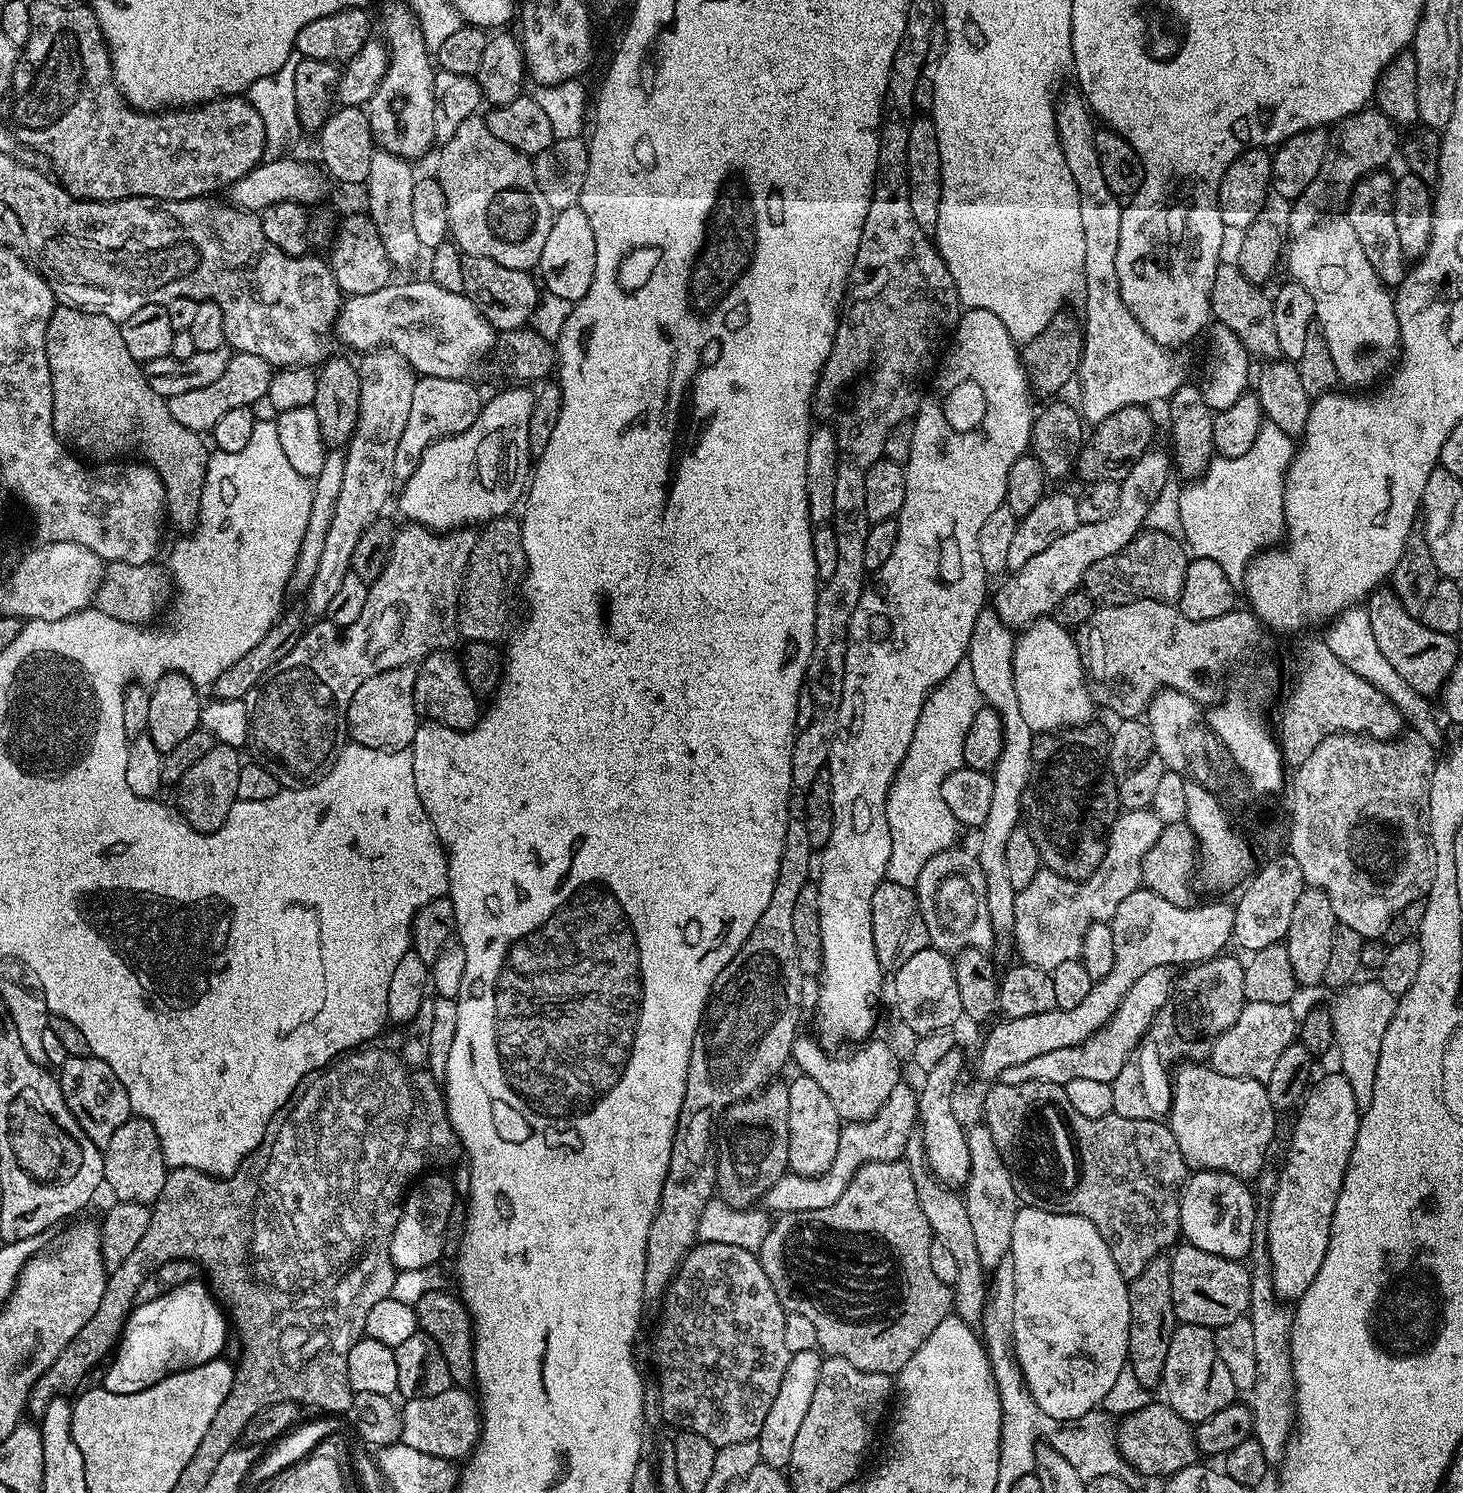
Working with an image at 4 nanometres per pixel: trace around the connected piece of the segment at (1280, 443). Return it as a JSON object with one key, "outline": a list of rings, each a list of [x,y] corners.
{"outline":[[[1265,423],[1262,446],[1246,450],[1242,458],[1213,458],[1204,475],[1191,481],[1181,496],[1176,482],[1169,481],[1146,514],[1144,528],[1182,538],[1193,557],[1209,556],[1226,570],[1226,578],[1232,584],[1243,585],[1244,570],[1253,556],[1279,545],[1285,535],[1284,479],[1293,455],[1293,437],[1282,434],[1278,426]]]}

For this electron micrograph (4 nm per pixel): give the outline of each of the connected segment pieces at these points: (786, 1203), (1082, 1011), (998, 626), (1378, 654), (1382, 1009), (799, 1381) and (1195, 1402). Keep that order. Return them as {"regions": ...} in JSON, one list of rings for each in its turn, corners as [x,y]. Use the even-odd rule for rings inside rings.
{"regions":[[[[900,1083],[890,1094],[888,1101],[880,1107],[878,1114],[870,1120],[848,1122],[840,1129],[838,1154],[834,1158],[834,1166],[821,1176],[797,1176],[786,1174],[770,1186],[770,1190],[762,1197],[763,1207],[773,1208],[773,1213],[809,1212],[822,1210],[826,1206],[834,1206],[846,1186],[856,1177],[858,1170],[870,1162],[894,1162],[901,1159],[909,1138],[914,1134],[918,1122],[917,1093],[915,1089]]],[[[1143,886],[1137,888],[1134,894],[1130,894],[1130,898],[1124,898],[1110,921],[1114,934],[1114,966],[1110,968],[1110,974],[1106,974],[1106,978],[1095,981],[1090,994],[1086,994],[1082,1006],[1074,1006],[1074,1010],[1053,1010],[1046,1014],[1030,1014],[1030,1018],[1014,1018],[1013,1020],[1004,1018],[1001,1019],[1001,1024],[993,1023],[991,1025],[993,1028],[989,1032],[987,1029],[978,1049],[981,1074],[998,1078],[1002,1070],[1009,1069],[1010,1066],[1030,1062],[1030,1058],[1050,1054],[1050,1050],[1066,1050],[1066,1046],[1078,1046],[1086,1042],[1091,1036],[1096,1035],[1107,1024],[1109,1018],[1116,1013],[1122,998],[1126,998],[1130,986],[1134,986],[1134,982],[1138,982],[1138,978],[1142,978],[1146,970],[1154,970],[1154,966],[1163,964],[1191,966],[1200,964],[1204,960],[1213,960],[1215,956],[1221,955],[1227,949],[1224,947],[1233,943],[1234,907],[1231,903],[1199,904],[1191,908],[1174,906],[1174,902],[1166,902],[1166,898],[1154,894]]],[[[995,610],[980,613],[970,638],[966,663],[974,670],[974,682],[978,685],[981,701],[993,708],[1000,716],[1002,730],[1002,754],[990,775],[994,786],[994,795],[990,802],[990,814],[986,822],[978,829],[980,848],[978,859],[982,866],[982,875],[986,877],[986,908],[990,910],[990,926],[997,945],[1011,945],[1016,930],[1014,902],[1016,891],[1010,886],[1010,877],[1006,866],[1006,842],[1010,834],[1022,820],[1024,793],[1028,790],[1028,779],[1032,769],[1032,742],[1034,733],[1026,722],[1022,722],[1022,710],[1018,707],[1018,694],[1014,694],[1014,650],[1016,642],[1013,631],[998,618]]],[[[1367,607],[1347,608],[1346,611],[1339,613],[1327,625],[1327,628],[1326,643],[1330,646],[1330,650],[1334,650],[1335,656],[1341,662],[1346,662],[1346,666],[1350,666],[1350,670],[1354,670],[1354,674],[1366,678],[1366,682],[1370,682],[1370,686],[1382,690],[1382,694],[1386,694],[1388,700],[1394,701],[1396,707],[1410,721],[1411,727],[1412,724],[1416,727],[1413,728],[1415,735],[1426,738],[1428,744],[1439,745],[1440,728],[1436,725],[1431,710],[1428,709],[1429,701],[1420,693],[1415,692],[1402,678],[1402,674],[1398,674],[1398,670],[1394,670],[1394,666],[1390,666],[1390,662],[1386,662],[1382,650],[1378,650],[1378,642],[1374,639],[1374,630],[1370,630],[1370,616]]],[[[1372,978],[1365,984],[1361,982],[1353,983],[1351,986],[1343,989],[1336,1001],[1330,1004],[1333,1018],[1333,1030],[1335,1032],[1335,1051],[1340,1051],[1339,1071],[1344,1073],[1346,1082],[1354,1089],[1354,1102],[1358,1102],[1360,1109],[1366,1109],[1370,1106],[1370,1098],[1374,1098],[1374,1074],[1378,1074],[1378,1054],[1382,1054],[1382,1037],[1386,1035],[1386,1026],[1390,1026],[1390,1018],[1394,1018],[1397,997],[1382,986],[1379,979]]],[[[802,1350],[789,1355],[786,1374],[782,1374],[782,1386],[774,1394],[774,1402],[766,1413],[766,1422],[758,1437],[760,1442],[760,1459],[771,1468],[787,1469],[790,1454],[794,1454],[794,1442],[798,1438],[798,1429],[806,1419],[806,1410],[810,1410],[810,1401],[814,1399],[814,1389],[818,1387],[818,1370],[822,1356],[819,1351]]],[[[1180,1324],[1177,1327],[1170,1338],[1170,1350],[1166,1350],[1162,1392],[1168,1395],[1165,1396],[1168,1405],[1193,1426],[1234,1403],[1238,1393],[1234,1381],[1230,1379],[1230,1370],[1226,1370],[1222,1358],[1218,1358],[1213,1329],[1193,1324]]]]}

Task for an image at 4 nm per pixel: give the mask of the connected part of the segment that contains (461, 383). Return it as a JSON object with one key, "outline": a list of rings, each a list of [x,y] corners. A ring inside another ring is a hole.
{"outline":[[[420,376],[414,386],[414,398],[410,401],[410,418],[406,418],[406,430],[402,430],[398,451],[394,453],[396,480],[403,482],[410,478],[410,474],[414,474],[422,454],[433,442],[470,430],[470,426],[474,426],[478,418],[481,407],[477,385],[471,379]]]}

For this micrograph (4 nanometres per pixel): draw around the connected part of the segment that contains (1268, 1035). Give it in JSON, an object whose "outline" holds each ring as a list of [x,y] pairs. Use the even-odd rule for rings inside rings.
{"outline":[[[1247,1002],[1242,1014],[1238,1014],[1238,1022],[1234,1022],[1230,1030],[1226,1030],[1212,1043],[1210,1067],[1230,1078],[1267,1082],[1282,1055],[1282,1050],[1286,1050],[1286,1046],[1290,1046],[1297,1036],[1298,1016],[1289,1005]]]}

